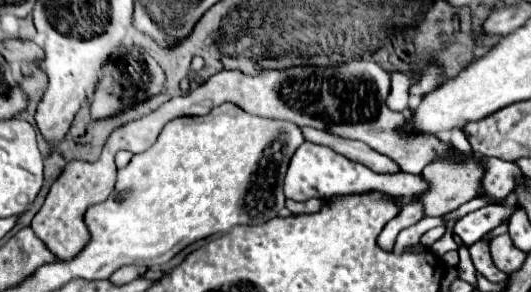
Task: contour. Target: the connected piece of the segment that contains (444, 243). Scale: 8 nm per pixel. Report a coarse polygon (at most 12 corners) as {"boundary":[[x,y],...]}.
{"boundary":[[448,222],[447,232],[431,246],[431,251],[442,257],[450,250],[458,250],[459,246],[451,234],[451,226]]}

